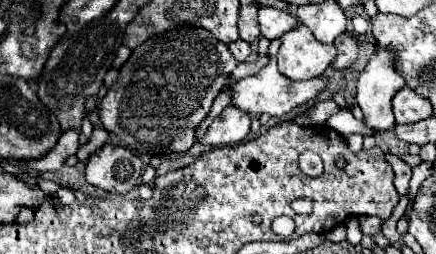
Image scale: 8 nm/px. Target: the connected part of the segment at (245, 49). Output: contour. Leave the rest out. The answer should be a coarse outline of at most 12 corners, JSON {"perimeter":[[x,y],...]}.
{"perimeter":[[245,40],[231,42],[229,50],[239,62],[251,54]]}

